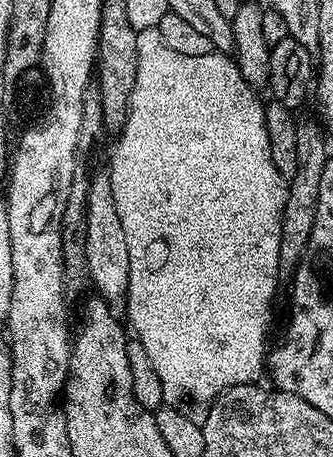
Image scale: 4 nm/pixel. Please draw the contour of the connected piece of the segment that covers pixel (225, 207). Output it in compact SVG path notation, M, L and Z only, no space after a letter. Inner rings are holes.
M147 29L138 33L138 79L134 79L134 91L130 99L128 117L124 121L124 128L119 130L116 146L112 149L112 170L107 170L107 177L112 184L114 191L114 207L118 207L118 220L122 222L122 231L126 235L126 248L130 251L130 283L128 284L128 300L126 302L126 314L128 313L127 324L132 324L131 332L135 340L146 347L146 355L150 355L150 363L154 363L154 371L158 371L158 379L162 379L162 395L164 405L177 409L182 415L186 415L190 420L203 423L208 418L208 408L216 400L216 396L232 385L246 385L257 380L259 373L263 374L266 369L266 348L264 340L268 337L268 320L272 317L272 300L276 297L276 280L280 277L282 266L280 264L280 244L282 243L282 207L284 206L284 194L286 192L285 178L280 176L278 167L274 167L274 159L270 159L270 139L266 139L266 119L264 118L263 100L252 97L254 90L248 85L240 75L240 68L237 67L235 60L227 52L214 51L210 55L181 55L179 51L174 51L166 47L166 39L162 39L159 29Z

